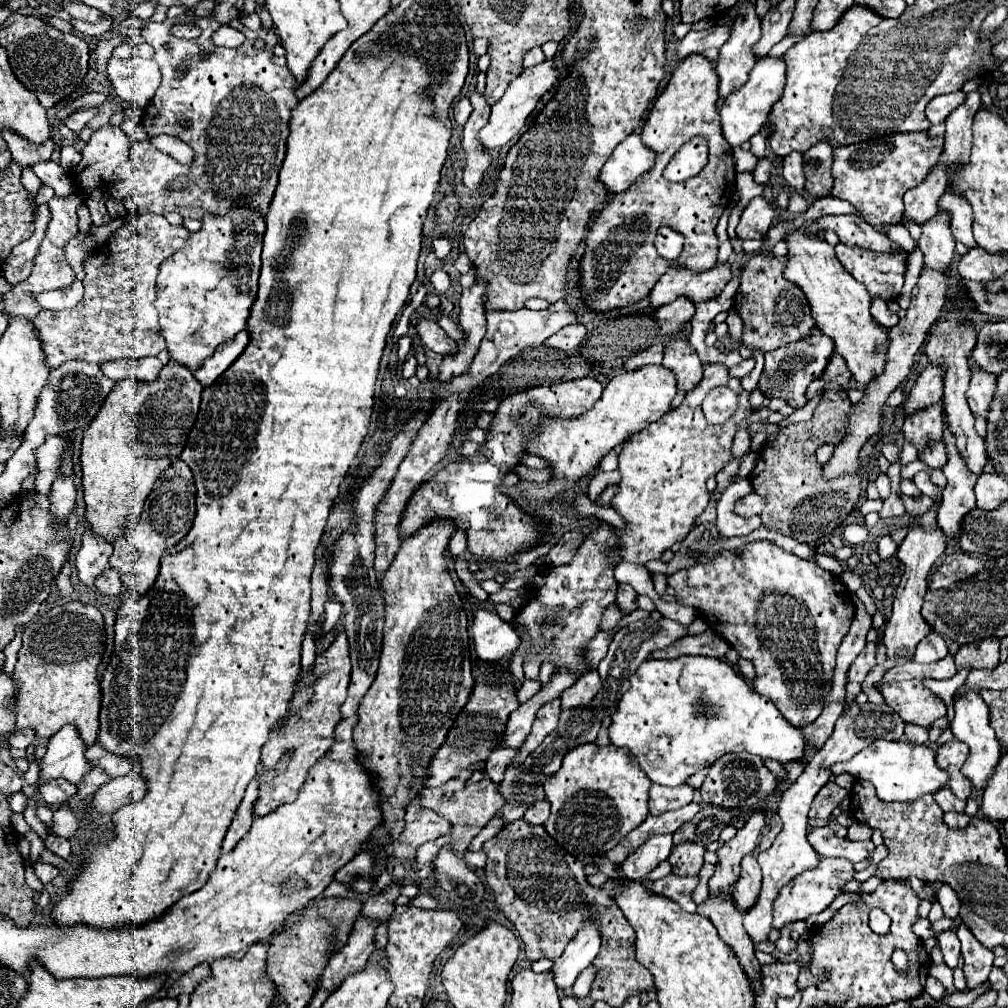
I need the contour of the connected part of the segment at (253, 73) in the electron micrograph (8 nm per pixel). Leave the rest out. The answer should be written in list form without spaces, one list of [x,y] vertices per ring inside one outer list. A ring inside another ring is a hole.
[[[213,15],[211,21],[213,23],[203,23],[203,19],[191,21],[201,29],[201,35],[189,41],[171,35],[171,27],[181,23],[177,17],[161,23],[139,19],[139,33],[153,45],[153,59],[163,73],[163,81],[145,109],[143,127],[149,137],[157,133],[179,137],[193,147],[195,161],[187,169],[187,165],[179,165],[169,155],[157,151],[149,141],[135,143],[129,155],[135,171],[135,193],[125,197],[125,207],[133,213],[163,215],[175,211],[183,219],[203,219],[205,213],[225,215],[231,207],[269,211],[279,181],[279,169],[285,159],[291,109],[299,103],[293,95],[297,81],[287,65],[273,63],[273,47],[277,45],[273,31],[249,31],[239,21],[231,21],[229,27],[239,29],[247,41],[237,49],[225,49],[215,47],[211,41],[211,35],[219,29]],[[257,37],[267,41],[265,51],[253,49]],[[165,43],[169,43],[169,49],[163,47]],[[203,51],[211,51],[213,57],[201,61],[199,55]],[[175,175],[189,175],[191,187],[181,193],[165,195],[163,189]]]

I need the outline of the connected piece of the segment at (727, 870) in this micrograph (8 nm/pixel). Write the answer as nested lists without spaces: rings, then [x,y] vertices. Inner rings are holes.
[[[765,811],[753,813],[751,819],[737,831],[737,835],[717,849],[719,863],[715,867],[713,877],[709,879],[711,897],[717,897],[719,893],[731,897],[731,889],[741,873],[741,859],[757,847],[763,825],[765,825]]]

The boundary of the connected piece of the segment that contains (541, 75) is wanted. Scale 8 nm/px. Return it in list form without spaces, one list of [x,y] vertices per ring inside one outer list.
[[[547,59],[547,61],[543,61],[543,63],[535,65],[535,67],[523,69],[523,73],[521,73],[519,77],[515,77],[515,79],[509,83],[505,95],[493,105],[489,123],[479,131],[479,143],[481,143],[485,149],[491,151],[491,149],[503,147],[503,145],[507,145],[511,139],[515,139],[515,137],[521,133],[521,129],[523,129],[527,117],[529,117],[531,111],[535,109],[537,101],[539,101],[539,99],[553,87],[553,83],[557,81],[557,75],[559,75],[559,71],[557,71],[557,63],[555,63],[553,59]]]

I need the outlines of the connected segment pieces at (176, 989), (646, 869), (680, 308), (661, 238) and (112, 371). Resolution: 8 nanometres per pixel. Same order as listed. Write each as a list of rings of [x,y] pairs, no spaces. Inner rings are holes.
[[[199,963],[199,965],[193,967],[189,973],[181,975],[181,979],[177,979],[177,981],[168,988],[167,996],[177,998],[179,993],[191,993],[191,991],[197,987],[197,983],[209,975],[209,971],[211,971],[209,963]]]
[[[655,835],[647,839],[637,851],[633,851],[625,861],[623,861],[623,871],[625,877],[633,881],[643,881],[647,875],[669,857],[669,851],[673,847],[671,835]]]
[[[677,297],[673,303],[667,303],[655,311],[655,317],[665,335],[677,333],[687,321],[695,315],[695,303],[687,297]]]
[[[661,227],[657,231],[657,239],[655,239],[655,247],[657,251],[671,263],[677,261],[679,253],[681,253],[681,235],[669,227]]]
[[[145,357],[145,359],[119,359],[113,363],[103,363],[101,371],[119,383],[121,379],[137,379],[151,383],[157,379],[163,363],[157,357]]]

